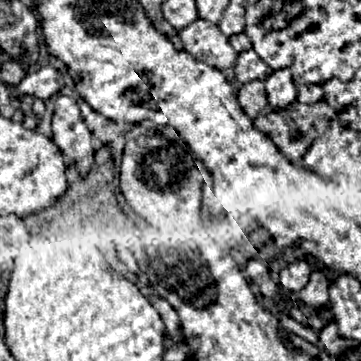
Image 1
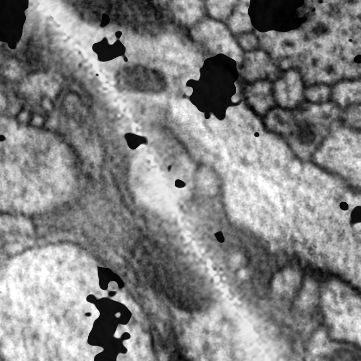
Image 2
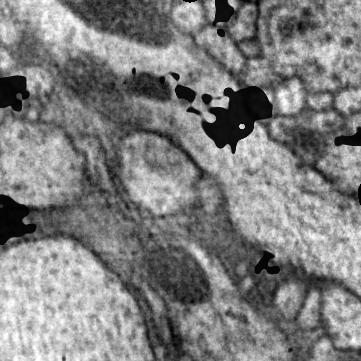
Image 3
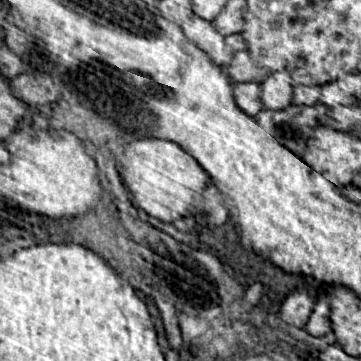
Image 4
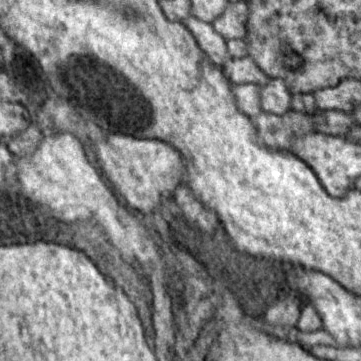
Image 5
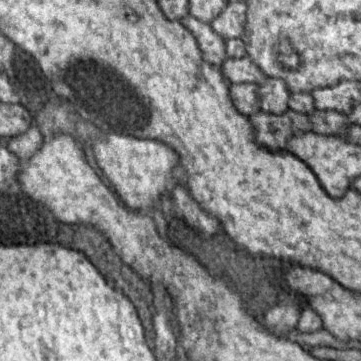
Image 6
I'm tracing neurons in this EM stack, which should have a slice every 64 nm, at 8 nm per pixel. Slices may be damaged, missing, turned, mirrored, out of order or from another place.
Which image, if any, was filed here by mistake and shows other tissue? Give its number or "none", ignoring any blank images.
none

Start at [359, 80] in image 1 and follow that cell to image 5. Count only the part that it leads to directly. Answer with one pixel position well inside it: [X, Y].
[347, 97]

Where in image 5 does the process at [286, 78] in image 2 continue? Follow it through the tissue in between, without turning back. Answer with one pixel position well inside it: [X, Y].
[275, 98]

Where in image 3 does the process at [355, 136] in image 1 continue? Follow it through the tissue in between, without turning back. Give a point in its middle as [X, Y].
[350, 163]

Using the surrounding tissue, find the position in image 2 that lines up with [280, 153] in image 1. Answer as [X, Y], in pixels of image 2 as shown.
[291, 153]

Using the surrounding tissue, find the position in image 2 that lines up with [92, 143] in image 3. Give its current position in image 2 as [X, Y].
[97, 151]

